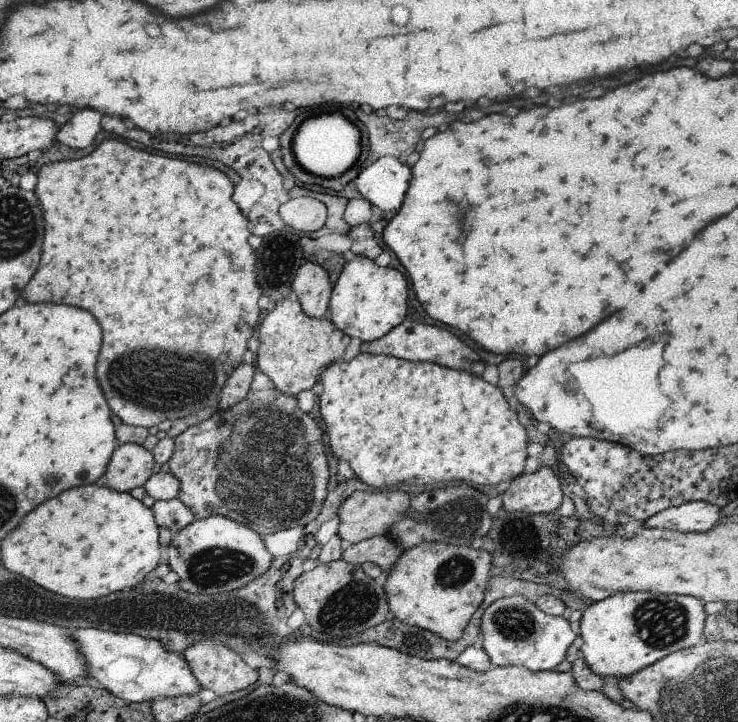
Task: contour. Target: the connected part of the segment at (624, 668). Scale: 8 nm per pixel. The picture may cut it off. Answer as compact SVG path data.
M625 592L625 594L611 594L601 602L591 602L587 610L583 610L581 620L579 620L579 638L583 640L581 644L581 654L585 664L591 668L591 672L603 676L613 676L613 678L629 678L631 674L637 674L639 670L655 664L657 660L697 646L703 642L703 620L705 620L705 610L703 602L691 596L665 596L665 594L651 594L651 592Z

